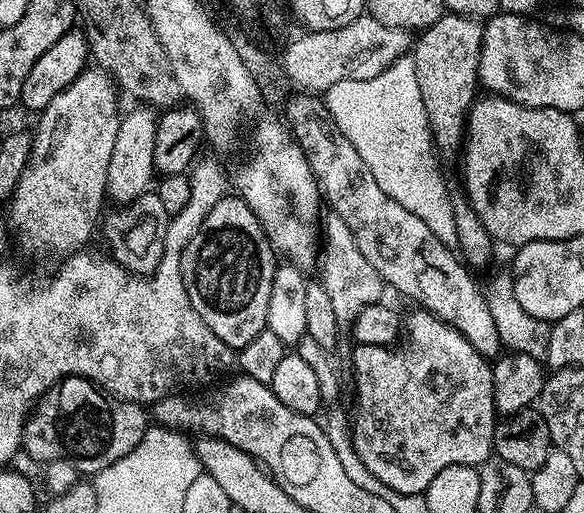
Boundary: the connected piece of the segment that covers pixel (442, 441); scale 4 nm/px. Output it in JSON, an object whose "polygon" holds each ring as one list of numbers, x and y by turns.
{"polygon":[[416,312,407,318,407,338,409,334,409,350,397,350,387,346,358,345,353,354,353,378,357,381,357,415,351,418,351,437,353,446,357,450,359,460,385,485,386,490,394,490,400,494,424,494,425,489,443,472,443,468,452,466,480,467,494,453,493,430,499,421,497,410,493,406,493,368,490,359,475,352,471,344,467,344,465,337,455,328,439,321,435,315,428,312]]}

